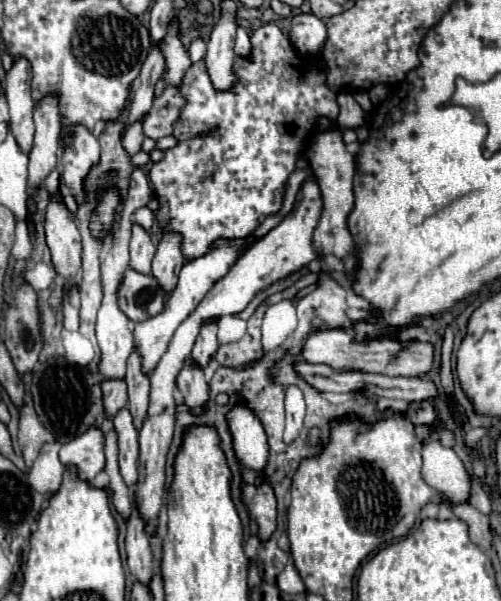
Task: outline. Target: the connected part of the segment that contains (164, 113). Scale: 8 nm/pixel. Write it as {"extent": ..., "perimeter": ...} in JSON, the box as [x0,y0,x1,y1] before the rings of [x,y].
{"extent":[144,85,184,139],"perimeter":[[[166,85],[160,97],[154,99],[152,109],[144,119],[144,135],[150,139],[160,139],[172,133],[172,123],[180,115],[180,107],[184,105],[184,97],[180,97],[178,87]]]}

